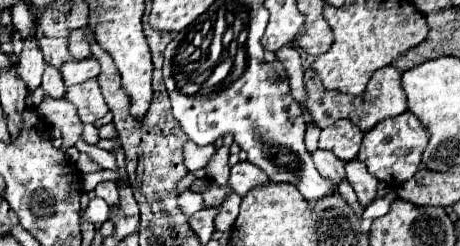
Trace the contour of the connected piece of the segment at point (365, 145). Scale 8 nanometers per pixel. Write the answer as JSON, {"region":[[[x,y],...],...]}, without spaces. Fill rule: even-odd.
{"region":[[[407,111],[399,117],[385,119],[379,125],[375,125],[373,129],[369,129],[363,137],[357,159],[367,165],[369,173],[373,177],[387,183],[387,187],[397,189],[403,181],[411,179],[417,173],[417,169],[421,165],[421,153],[423,153],[425,145],[427,145],[427,131],[419,123],[419,119],[413,113]]]}

